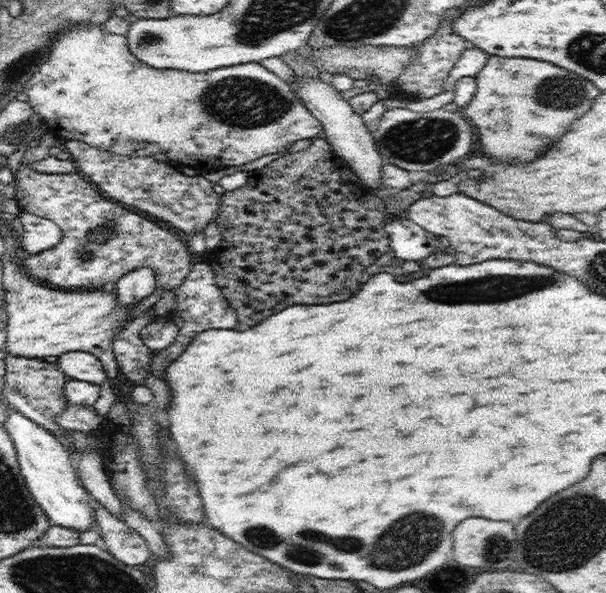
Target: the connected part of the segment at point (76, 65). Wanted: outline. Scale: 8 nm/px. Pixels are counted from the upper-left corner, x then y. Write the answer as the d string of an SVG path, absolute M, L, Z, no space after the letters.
M82 23L66 29L61 29L52 37L52 50L49 58L41 64L37 74L33 75L24 85L23 91L27 94L27 101L37 114L41 115L48 132L53 134L62 142L76 139L84 141L89 145L94 145L97 149L118 153L119 155L154 155L164 153L169 161L178 166L203 167L205 171L221 171L225 167L245 165L250 161L255 161L263 155L286 151L299 139L311 139L322 135L322 123L309 111L309 108L296 96L293 87L281 80L275 73L267 71L259 63L241 63L232 67L223 67L207 72L193 73L175 69L155 70L153 67L142 63L136 59L129 49L127 38L124 35L110 33L103 25L96 23Z

